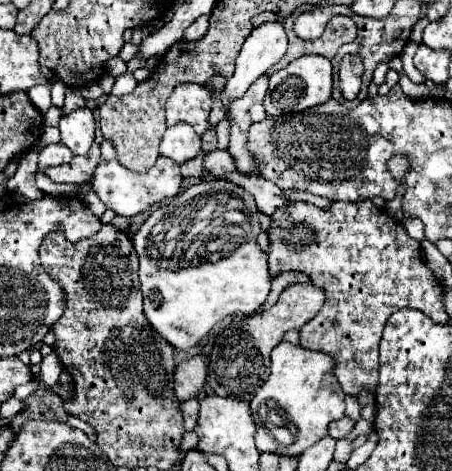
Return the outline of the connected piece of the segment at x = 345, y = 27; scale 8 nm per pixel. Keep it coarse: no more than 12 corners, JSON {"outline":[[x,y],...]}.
{"outline":[[286,17],[288,51],[266,75],[280,71],[302,55],[324,55],[356,39],[352,19],[332,19],[322,37],[304,41]]}

